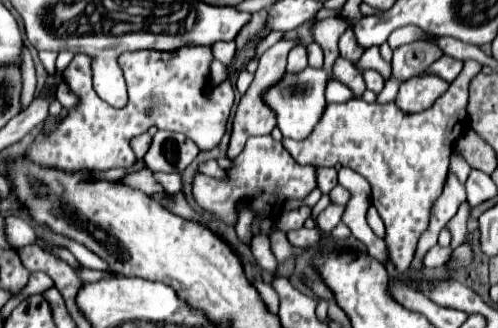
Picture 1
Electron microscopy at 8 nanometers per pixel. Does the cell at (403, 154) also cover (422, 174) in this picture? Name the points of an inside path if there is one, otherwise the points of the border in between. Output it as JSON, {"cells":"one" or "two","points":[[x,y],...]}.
{"cells":"one","points":[[407,172]]}

